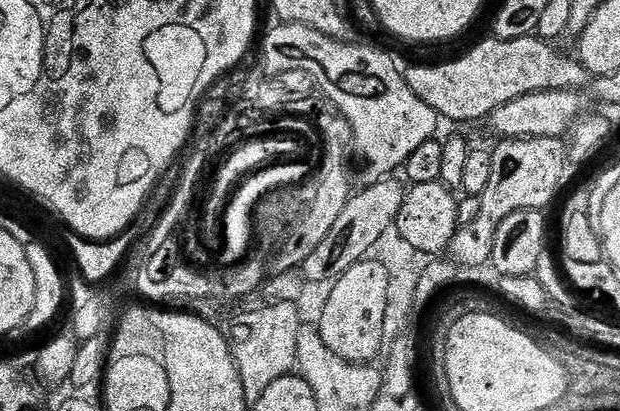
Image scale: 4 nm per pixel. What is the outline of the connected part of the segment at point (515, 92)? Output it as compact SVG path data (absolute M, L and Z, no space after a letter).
M537 34L519 39L489 38L451 63L405 68L404 74L412 93L416 93L424 105L432 105L432 109L436 109L443 120L470 123L473 119L485 120L498 107L524 97L525 94L550 90L581 91L586 87L588 72L577 58L570 56L569 59L561 55L554 48L557 46L539 39Z

